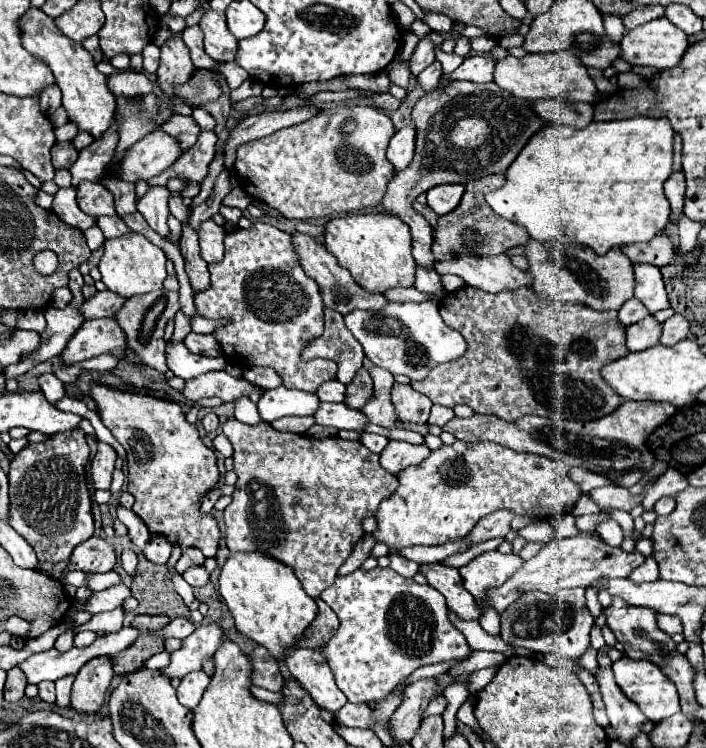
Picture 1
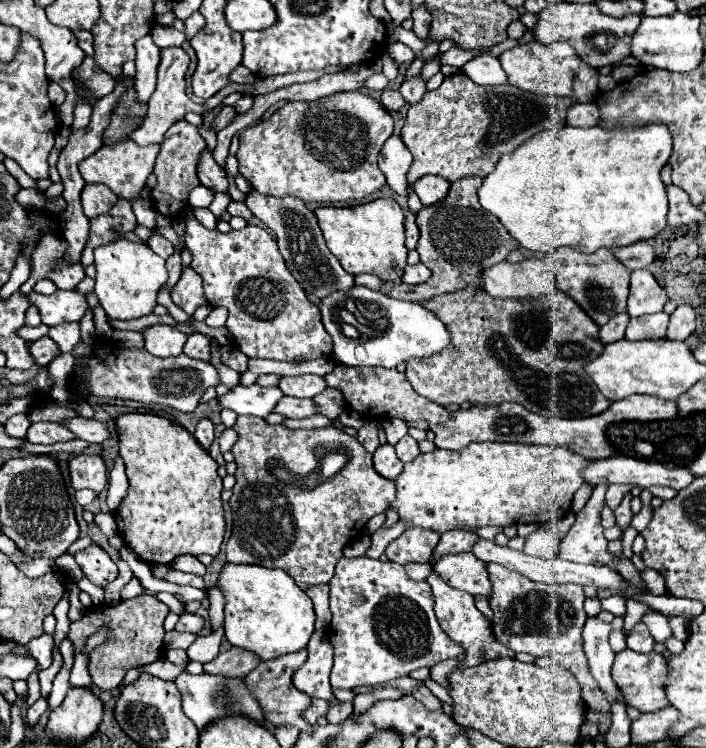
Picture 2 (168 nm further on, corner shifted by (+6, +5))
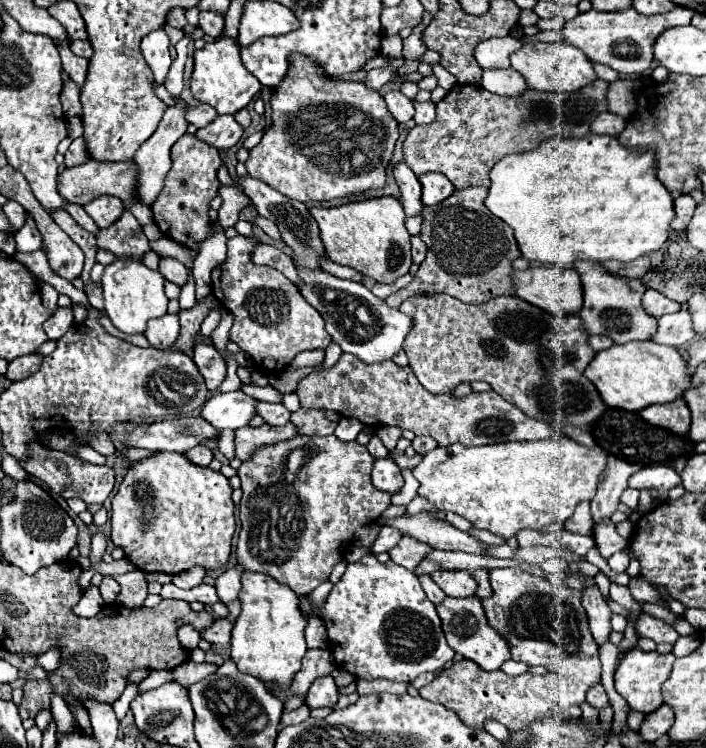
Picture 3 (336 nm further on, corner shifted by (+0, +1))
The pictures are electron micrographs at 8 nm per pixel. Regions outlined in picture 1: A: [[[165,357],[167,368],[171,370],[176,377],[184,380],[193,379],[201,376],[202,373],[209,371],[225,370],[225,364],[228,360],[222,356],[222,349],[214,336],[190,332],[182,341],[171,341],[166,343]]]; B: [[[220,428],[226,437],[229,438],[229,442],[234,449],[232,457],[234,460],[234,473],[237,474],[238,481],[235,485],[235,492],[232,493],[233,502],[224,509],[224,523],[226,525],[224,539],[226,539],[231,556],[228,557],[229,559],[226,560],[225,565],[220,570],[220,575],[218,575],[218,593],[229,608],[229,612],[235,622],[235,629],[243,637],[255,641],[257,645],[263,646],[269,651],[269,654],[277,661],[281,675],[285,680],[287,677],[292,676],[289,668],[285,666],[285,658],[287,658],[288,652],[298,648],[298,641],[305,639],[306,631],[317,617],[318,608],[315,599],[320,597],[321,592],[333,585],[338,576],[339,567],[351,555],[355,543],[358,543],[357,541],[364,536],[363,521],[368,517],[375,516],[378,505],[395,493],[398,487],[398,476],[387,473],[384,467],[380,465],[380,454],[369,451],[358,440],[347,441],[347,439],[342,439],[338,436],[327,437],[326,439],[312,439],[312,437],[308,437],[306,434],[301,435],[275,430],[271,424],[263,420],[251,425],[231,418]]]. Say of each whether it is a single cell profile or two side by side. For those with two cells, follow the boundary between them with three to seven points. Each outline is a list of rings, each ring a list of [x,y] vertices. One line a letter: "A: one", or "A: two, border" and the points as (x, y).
A: two, border (180, 341), (195, 354), (221, 356)
B: two, border (231, 552), (258, 551), (279, 560), (292, 570), (302, 589), (314, 599)

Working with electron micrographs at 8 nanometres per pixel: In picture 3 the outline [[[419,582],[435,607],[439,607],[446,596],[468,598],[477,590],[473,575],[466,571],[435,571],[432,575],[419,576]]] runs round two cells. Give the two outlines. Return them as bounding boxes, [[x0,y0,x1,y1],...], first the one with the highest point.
[[430,571,477,599],[419,575,446,607]]

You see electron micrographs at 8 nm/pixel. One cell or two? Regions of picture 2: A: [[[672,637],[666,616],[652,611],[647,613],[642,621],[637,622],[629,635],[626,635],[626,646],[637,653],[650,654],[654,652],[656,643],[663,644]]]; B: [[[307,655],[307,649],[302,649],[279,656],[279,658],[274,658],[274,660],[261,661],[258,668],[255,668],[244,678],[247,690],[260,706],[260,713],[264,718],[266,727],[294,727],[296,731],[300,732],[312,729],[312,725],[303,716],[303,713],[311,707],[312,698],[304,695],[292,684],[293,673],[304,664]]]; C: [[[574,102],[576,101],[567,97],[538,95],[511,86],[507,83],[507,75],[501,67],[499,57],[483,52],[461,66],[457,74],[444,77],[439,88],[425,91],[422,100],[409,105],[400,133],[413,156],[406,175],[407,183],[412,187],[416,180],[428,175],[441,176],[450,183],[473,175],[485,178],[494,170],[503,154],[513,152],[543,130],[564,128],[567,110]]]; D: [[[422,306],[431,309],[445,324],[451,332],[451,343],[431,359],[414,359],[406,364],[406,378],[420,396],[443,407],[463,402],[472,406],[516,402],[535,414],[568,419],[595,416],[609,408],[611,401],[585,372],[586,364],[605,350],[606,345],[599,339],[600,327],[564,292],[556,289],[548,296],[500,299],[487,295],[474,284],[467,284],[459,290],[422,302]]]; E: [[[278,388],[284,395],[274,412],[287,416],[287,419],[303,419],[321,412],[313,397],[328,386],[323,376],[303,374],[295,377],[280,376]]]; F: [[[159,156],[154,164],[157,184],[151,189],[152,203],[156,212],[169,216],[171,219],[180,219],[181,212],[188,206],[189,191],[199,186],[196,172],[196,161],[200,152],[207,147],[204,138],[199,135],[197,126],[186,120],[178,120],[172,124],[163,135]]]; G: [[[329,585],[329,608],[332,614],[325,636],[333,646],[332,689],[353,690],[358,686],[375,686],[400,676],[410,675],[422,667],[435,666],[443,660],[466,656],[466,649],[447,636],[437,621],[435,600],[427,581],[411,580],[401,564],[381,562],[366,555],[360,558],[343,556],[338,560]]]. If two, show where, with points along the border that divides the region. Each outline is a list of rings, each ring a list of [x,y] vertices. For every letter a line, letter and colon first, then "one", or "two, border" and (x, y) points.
A: two, border (641, 621), (647, 626), (648, 631), (656, 642)
B: one
C: two, border (459, 72), (466, 75), (474, 83), (483, 85), (506, 83)
D: one
E: two, border (284, 395), (298, 397), (312, 398)
F: one
G: one

